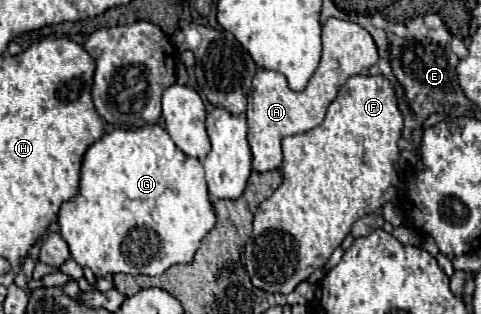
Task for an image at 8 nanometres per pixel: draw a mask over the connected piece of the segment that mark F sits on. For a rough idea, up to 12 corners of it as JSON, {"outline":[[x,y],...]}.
{"outline":[[353,75],[283,139],[251,283],[291,293],[399,189],[391,83]]}

